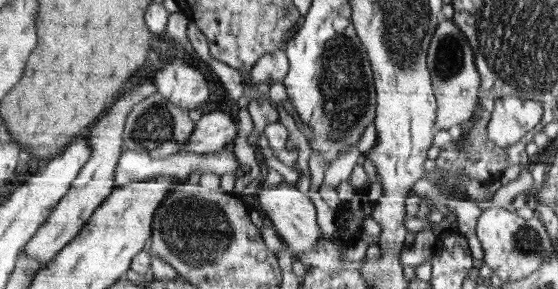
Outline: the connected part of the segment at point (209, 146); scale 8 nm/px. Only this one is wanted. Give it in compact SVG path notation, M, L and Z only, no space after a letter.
M221 111L202 116L195 124L195 130L183 152L219 153L223 148L230 147L237 137L235 125L229 114Z

